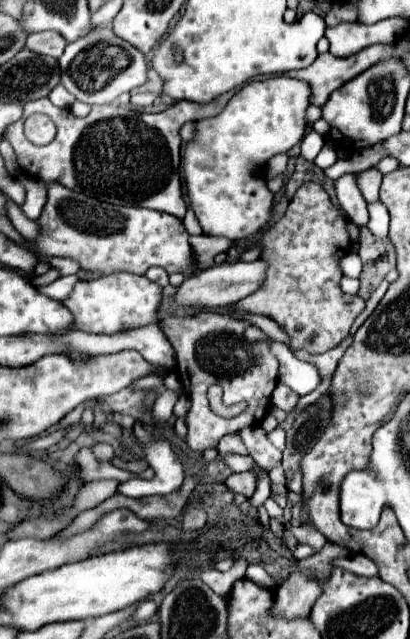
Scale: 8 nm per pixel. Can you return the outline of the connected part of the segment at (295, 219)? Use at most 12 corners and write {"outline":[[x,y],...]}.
{"outline":[[304,183],[262,233],[264,287],[236,307],[294,349],[342,343],[364,301],[340,289],[346,215]]}

